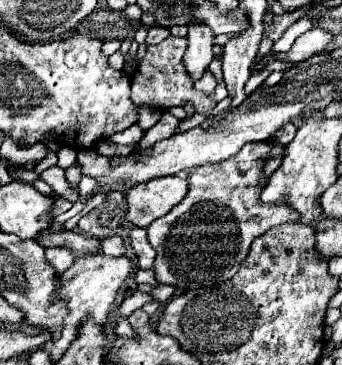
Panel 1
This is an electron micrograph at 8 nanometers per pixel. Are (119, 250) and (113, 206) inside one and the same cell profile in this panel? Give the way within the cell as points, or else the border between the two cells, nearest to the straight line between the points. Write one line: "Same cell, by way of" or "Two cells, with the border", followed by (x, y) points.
Two cells, with the border (101, 241), (103, 241), (105, 238), (110, 238), (111, 236), (124, 236)

